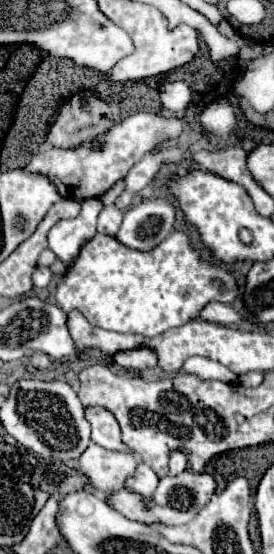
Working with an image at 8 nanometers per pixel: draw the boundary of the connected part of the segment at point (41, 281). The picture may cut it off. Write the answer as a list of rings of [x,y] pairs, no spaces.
[[[38,265],[34,275],[32,275],[34,287],[48,287],[52,279],[54,279],[54,273],[50,271],[50,267],[42,267],[42,265]]]

